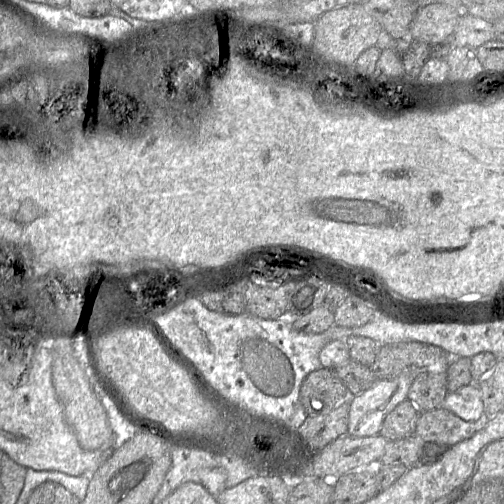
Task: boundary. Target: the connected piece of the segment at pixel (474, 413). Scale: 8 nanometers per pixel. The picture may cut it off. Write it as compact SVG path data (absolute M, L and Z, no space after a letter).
M475 382L448 392L441 407L468 422L481 423L486 419L482 392Z

